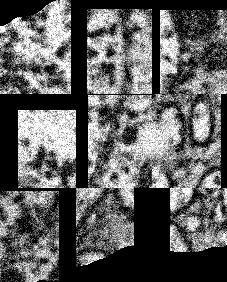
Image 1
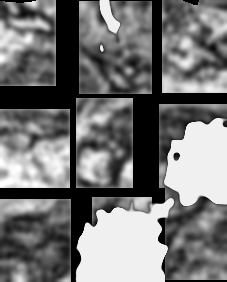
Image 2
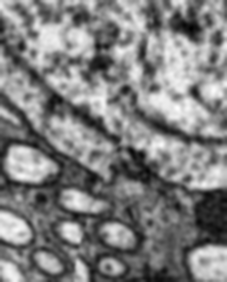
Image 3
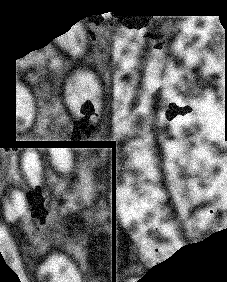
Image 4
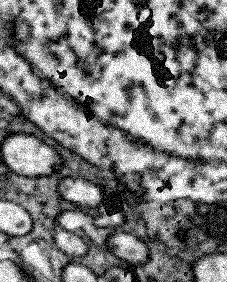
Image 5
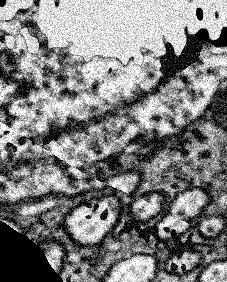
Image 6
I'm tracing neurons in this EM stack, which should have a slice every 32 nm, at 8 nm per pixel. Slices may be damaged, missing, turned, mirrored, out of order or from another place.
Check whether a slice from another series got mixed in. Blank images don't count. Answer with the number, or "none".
2

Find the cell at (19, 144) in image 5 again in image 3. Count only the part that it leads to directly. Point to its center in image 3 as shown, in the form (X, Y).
(27, 165)

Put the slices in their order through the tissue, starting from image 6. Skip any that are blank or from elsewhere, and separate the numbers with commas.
6, 3, 5, 4, 1

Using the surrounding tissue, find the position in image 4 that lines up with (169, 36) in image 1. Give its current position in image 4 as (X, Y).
(131, 223)

